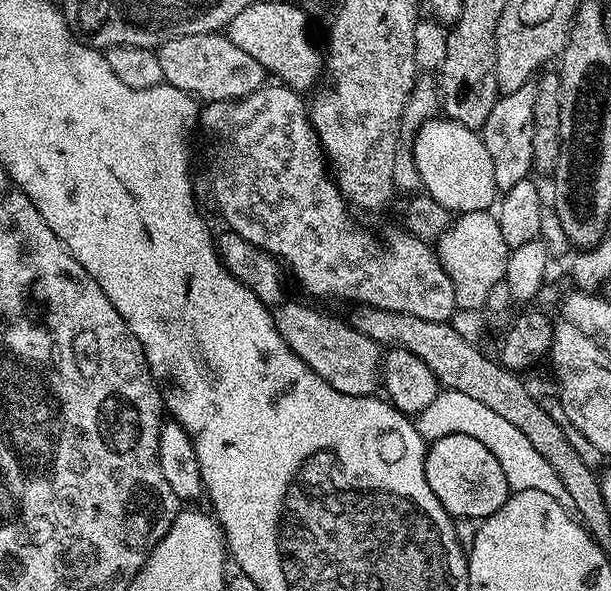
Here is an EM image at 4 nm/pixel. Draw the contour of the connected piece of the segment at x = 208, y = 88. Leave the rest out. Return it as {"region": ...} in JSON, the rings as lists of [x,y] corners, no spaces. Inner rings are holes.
{"region":[[[224,33],[175,36],[155,50],[163,79],[168,85],[192,94],[202,103],[232,102],[238,97],[237,86],[248,87],[251,61],[247,53],[237,48]],[[209,42],[209,46],[205,46]]]}

